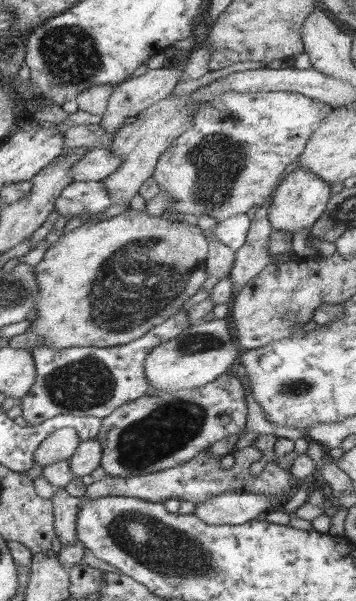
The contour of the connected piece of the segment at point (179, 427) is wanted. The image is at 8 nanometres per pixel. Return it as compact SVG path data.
M225 373L219 379L199 388L182 389L173 392L156 392L143 395L140 399L123 404L102 419L96 439L102 446L100 465L111 477L131 477L152 474L189 462L211 444L232 434L243 432L247 422L245 388L235 374Z

